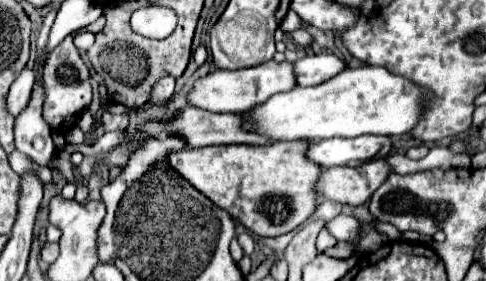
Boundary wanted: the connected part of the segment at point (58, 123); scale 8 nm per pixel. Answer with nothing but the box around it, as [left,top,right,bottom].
[43,34,91,132]

